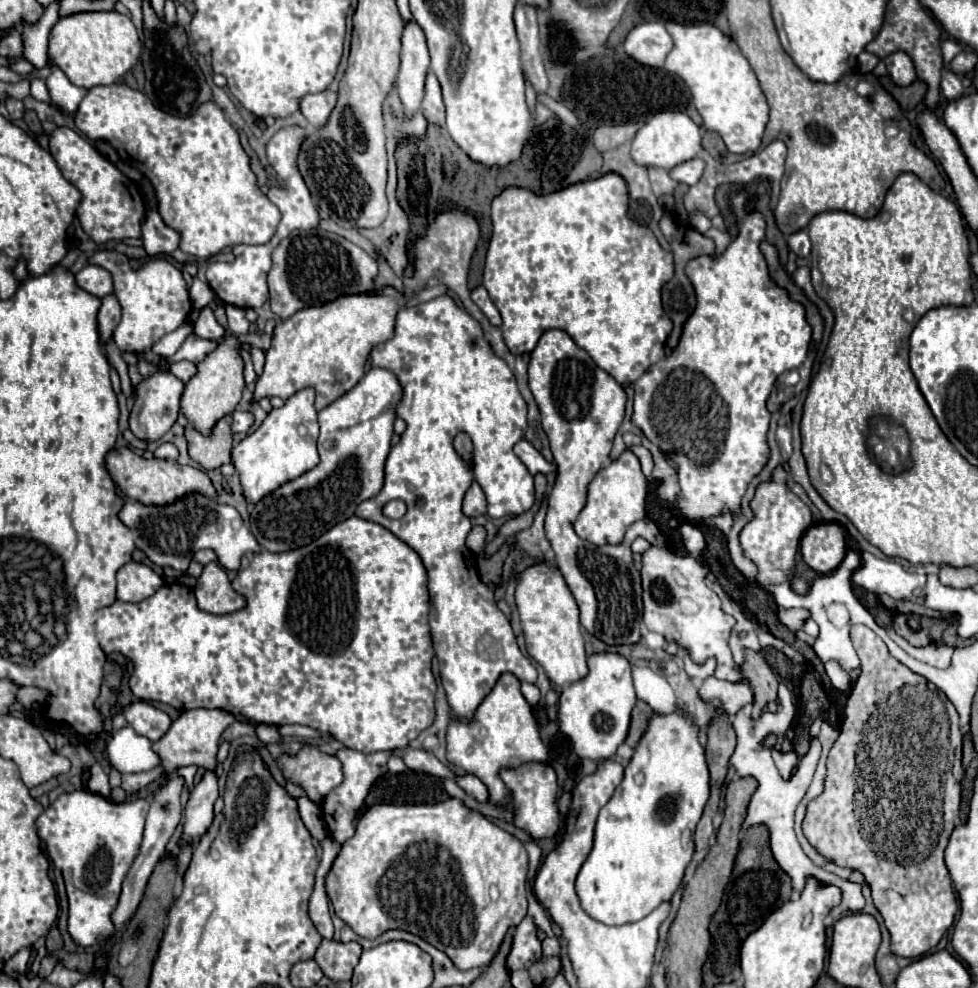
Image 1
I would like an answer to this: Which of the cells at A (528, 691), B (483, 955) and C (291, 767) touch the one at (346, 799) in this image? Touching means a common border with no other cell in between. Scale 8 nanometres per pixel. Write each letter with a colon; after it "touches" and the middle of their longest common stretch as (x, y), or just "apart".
A: apart
B: touches (355, 827)
C: touches (337, 784)

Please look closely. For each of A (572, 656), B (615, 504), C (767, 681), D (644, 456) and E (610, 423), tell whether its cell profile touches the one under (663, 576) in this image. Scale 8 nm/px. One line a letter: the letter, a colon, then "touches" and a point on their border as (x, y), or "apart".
A: apart
B: apart
C: touches (739, 672)
D: apart
E: touches (641, 597)

